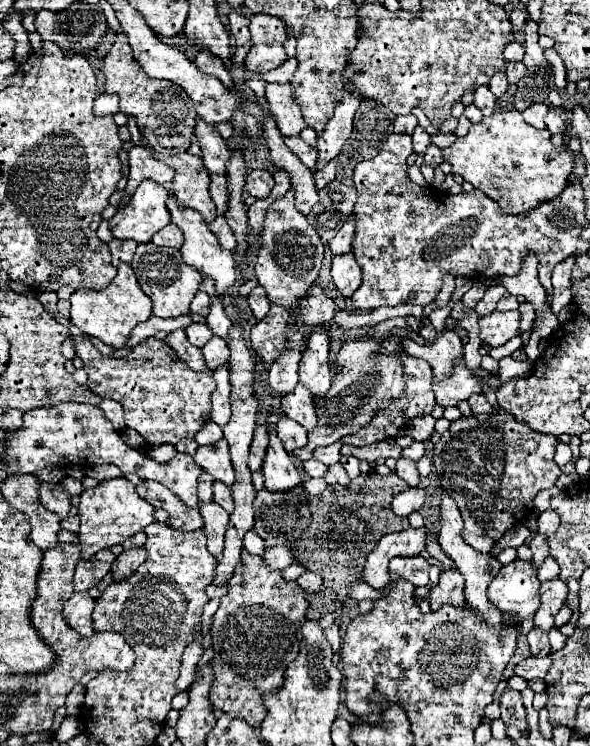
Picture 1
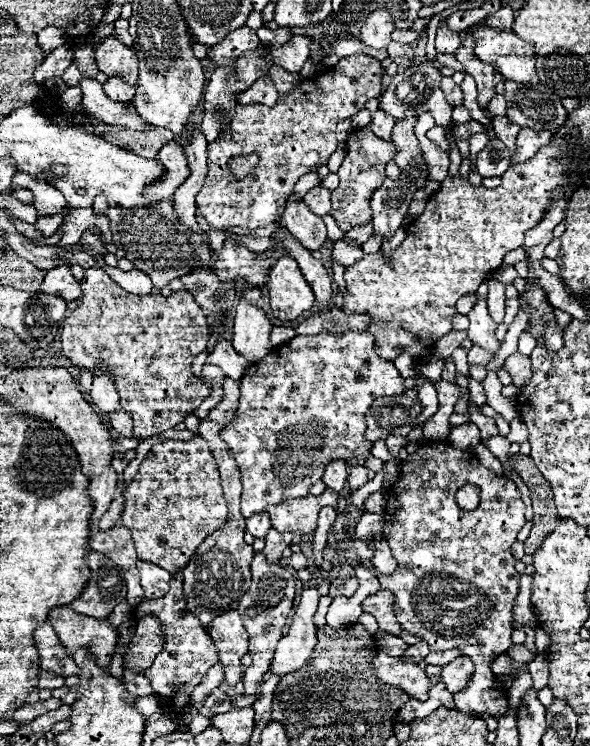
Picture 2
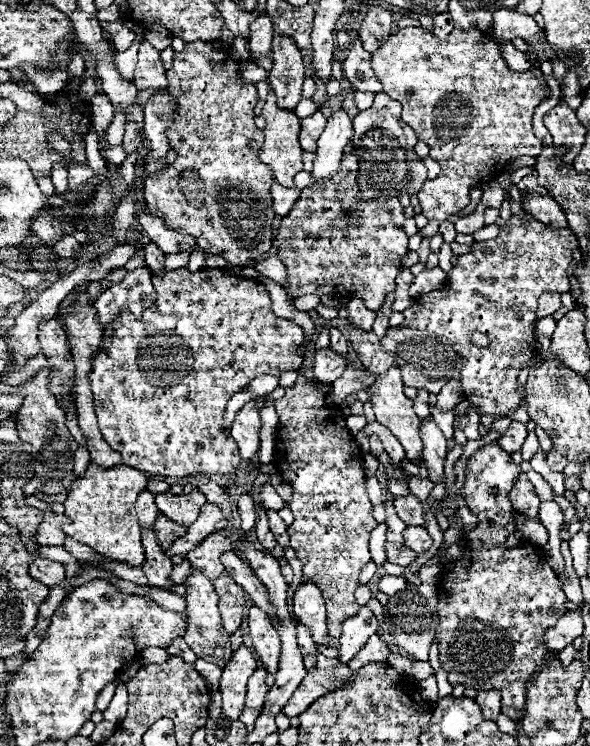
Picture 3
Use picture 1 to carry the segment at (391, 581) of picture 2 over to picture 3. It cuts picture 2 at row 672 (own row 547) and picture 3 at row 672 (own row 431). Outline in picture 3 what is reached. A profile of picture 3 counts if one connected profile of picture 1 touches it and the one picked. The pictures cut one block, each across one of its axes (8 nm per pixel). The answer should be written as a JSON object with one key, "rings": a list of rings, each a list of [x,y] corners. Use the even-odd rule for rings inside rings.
{"rings":[[[496,442],[482,446],[476,450],[466,466],[466,488],[464,500],[472,514],[476,514],[478,524],[472,532],[464,534],[464,548],[460,554],[460,562],[452,568],[452,572],[436,584],[438,590],[438,616],[440,630],[438,646],[440,646],[440,664],[448,672],[450,684],[464,684],[474,690],[500,690],[502,692],[502,710],[510,720],[522,718],[522,706],[526,696],[526,684],[532,674],[542,666],[542,656],[550,650],[542,644],[546,628],[554,626],[562,614],[566,614],[568,598],[562,592],[562,584],[556,578],[550,566],[540,566],[542,556],[540,550],[532,544],[506,548],[506,538],[514,534],[512,522],[512,504],[508,500],[508,492],[514,486],[514,478],[520,474],[520,466],[512,462],[510,454],[506,454]],[[492,490],[498,490],[492,494]]]}

